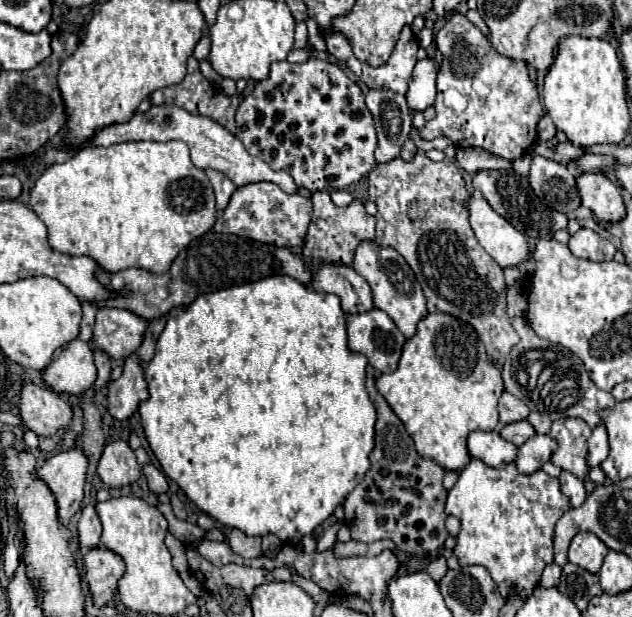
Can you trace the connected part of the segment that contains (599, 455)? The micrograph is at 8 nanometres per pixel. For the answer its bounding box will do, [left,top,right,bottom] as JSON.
[587,423,609,467]

